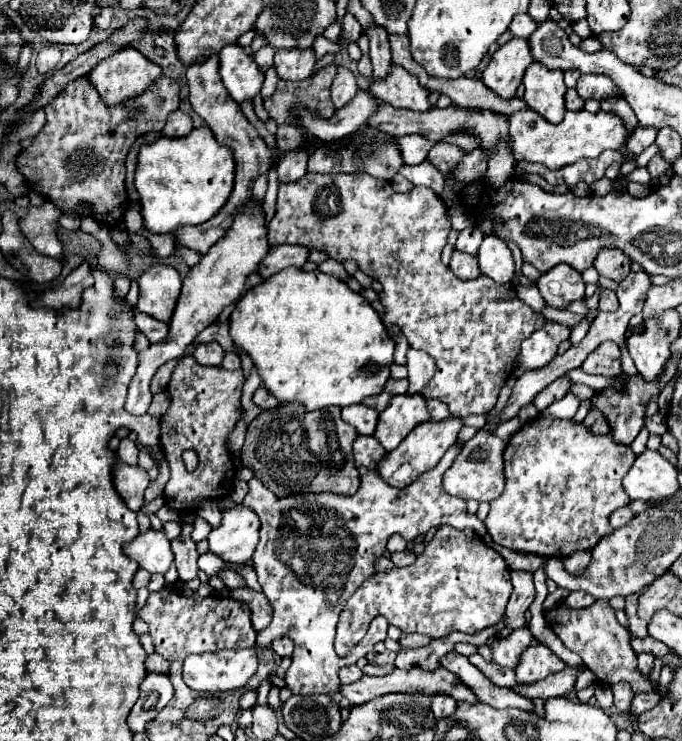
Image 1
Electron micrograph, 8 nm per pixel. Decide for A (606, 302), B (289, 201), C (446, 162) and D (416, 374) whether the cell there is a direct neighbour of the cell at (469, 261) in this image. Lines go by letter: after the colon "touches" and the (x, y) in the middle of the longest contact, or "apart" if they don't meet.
A: apart
B: touches (461, 278)
C: apart
D: apart

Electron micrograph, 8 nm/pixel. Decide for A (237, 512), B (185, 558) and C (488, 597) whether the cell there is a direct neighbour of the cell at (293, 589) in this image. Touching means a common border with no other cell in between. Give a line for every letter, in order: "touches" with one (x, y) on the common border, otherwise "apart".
A: touches (259, 526)
B: apart
C: touches (340, 613)

